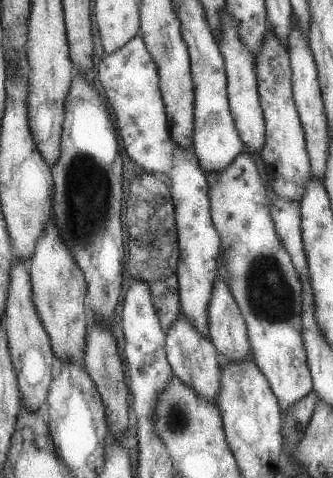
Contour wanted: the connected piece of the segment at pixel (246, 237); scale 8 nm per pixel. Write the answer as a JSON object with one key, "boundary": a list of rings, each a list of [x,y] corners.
{"boundary":[[[246,151],[220,171],[220,175],[205,175],[208,185],[210,217],[220,239],[222,265],[228,273],[228,289],[240,310],[246,325],[250,356],[266,378],[281,413],[288,411],[296,401],[304,399],[312,391],[312,381],[306,363],[306,353],[300,337],[300,314],[302,313],[302,289],[298,275],[288,252],[278,240],[272,217],[268,213],[268,193],[256,171],[254,159]]]}

